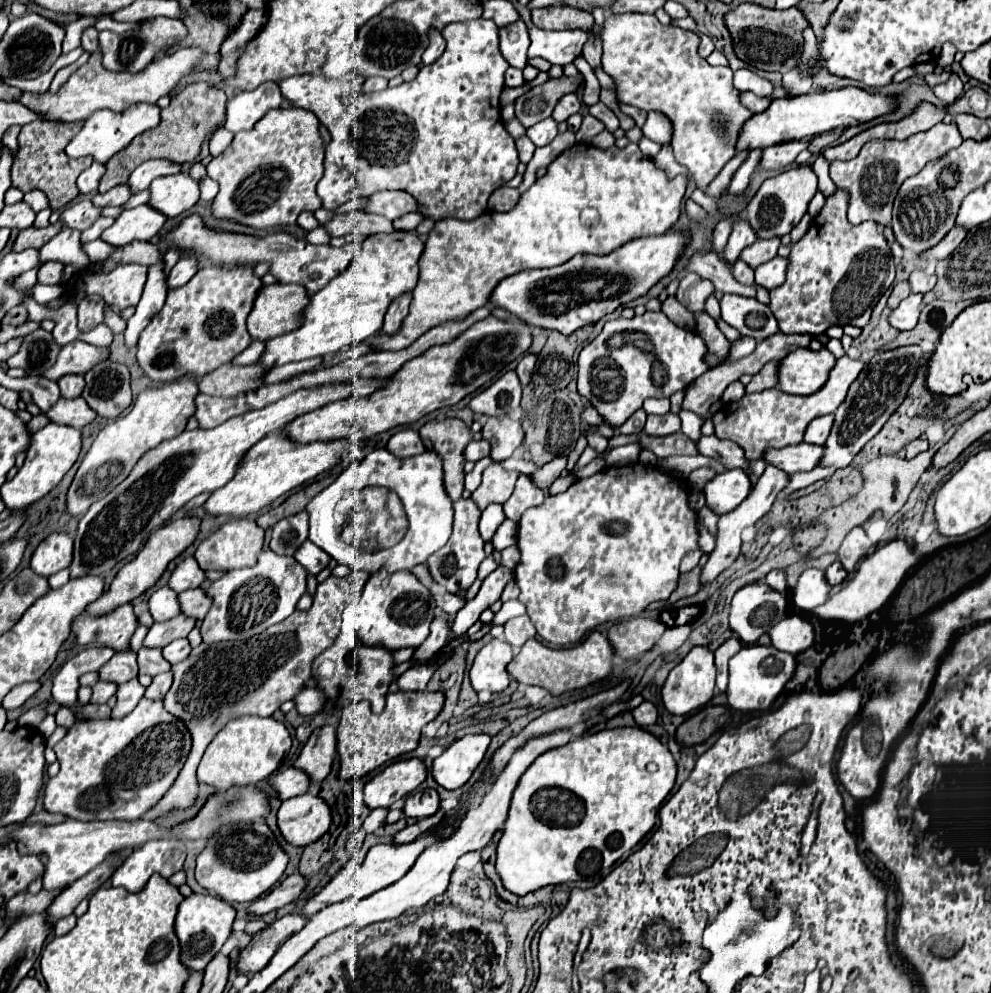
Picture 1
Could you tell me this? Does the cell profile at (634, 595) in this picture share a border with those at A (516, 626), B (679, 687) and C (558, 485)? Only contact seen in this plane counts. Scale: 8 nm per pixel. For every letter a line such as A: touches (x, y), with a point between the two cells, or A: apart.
A: touches (531, 622)
B: apart
C: touches (563, 491)

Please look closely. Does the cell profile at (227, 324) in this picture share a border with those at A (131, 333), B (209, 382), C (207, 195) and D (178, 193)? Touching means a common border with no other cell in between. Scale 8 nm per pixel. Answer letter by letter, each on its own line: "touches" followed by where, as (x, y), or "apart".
A: touches (152, 318)
B: touches (215, 369)
C: apart
D: apart

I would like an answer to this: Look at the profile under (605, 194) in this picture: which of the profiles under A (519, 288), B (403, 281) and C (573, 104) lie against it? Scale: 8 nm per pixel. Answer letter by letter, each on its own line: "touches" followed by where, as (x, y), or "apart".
A: touches (574, 256)
B: touches (418, 267)
C: apart

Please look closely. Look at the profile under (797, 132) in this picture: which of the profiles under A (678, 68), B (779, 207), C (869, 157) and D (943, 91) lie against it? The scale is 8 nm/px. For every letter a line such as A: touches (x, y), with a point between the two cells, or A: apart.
A: touches (741, 131)
B: apart
C: apart
D: apart

